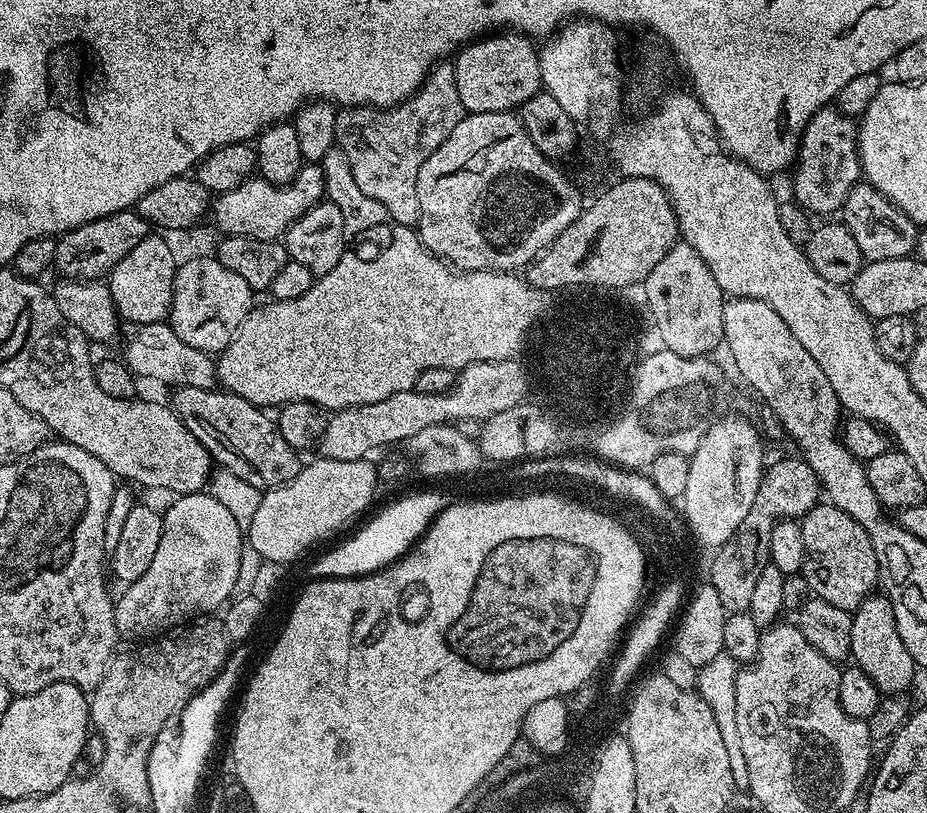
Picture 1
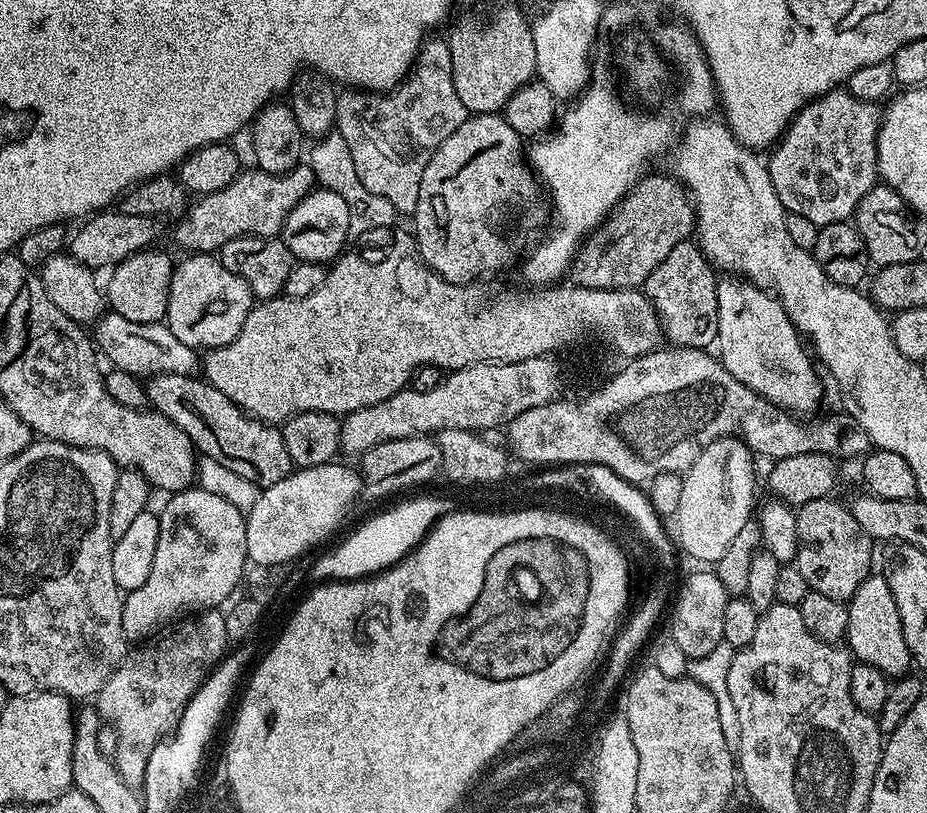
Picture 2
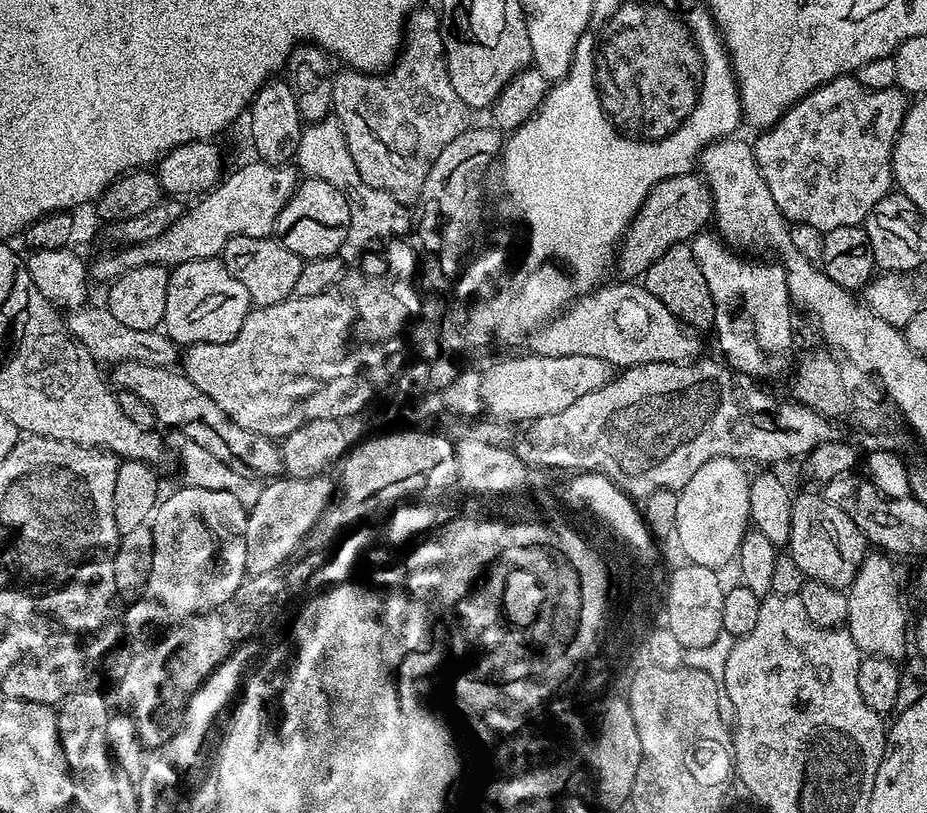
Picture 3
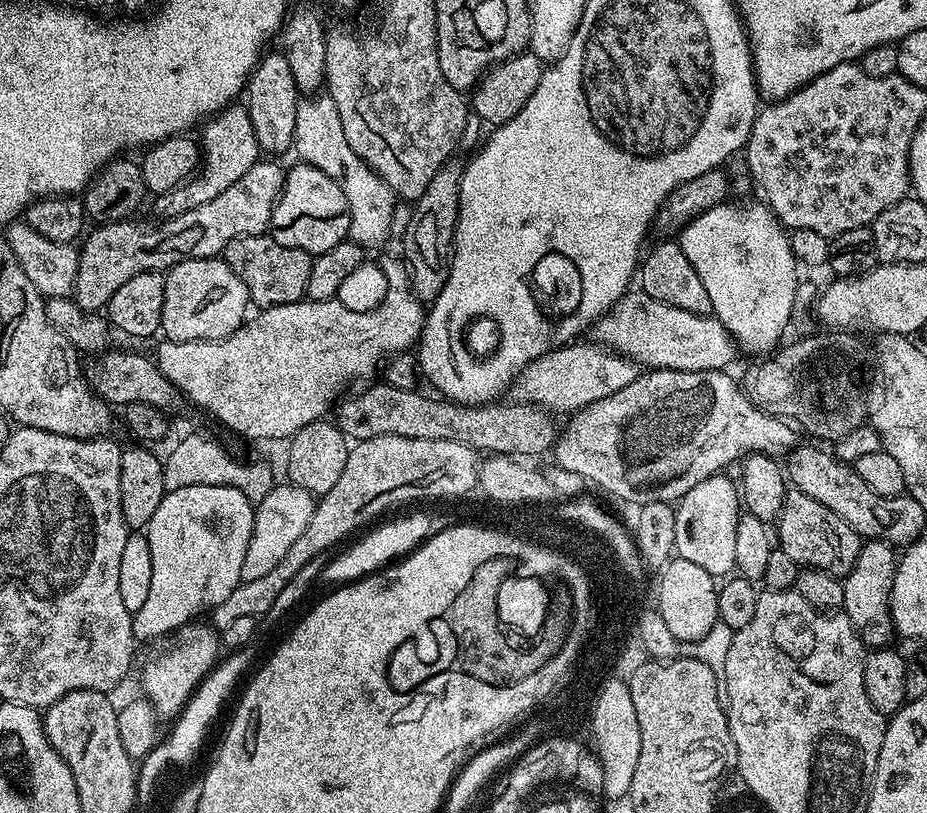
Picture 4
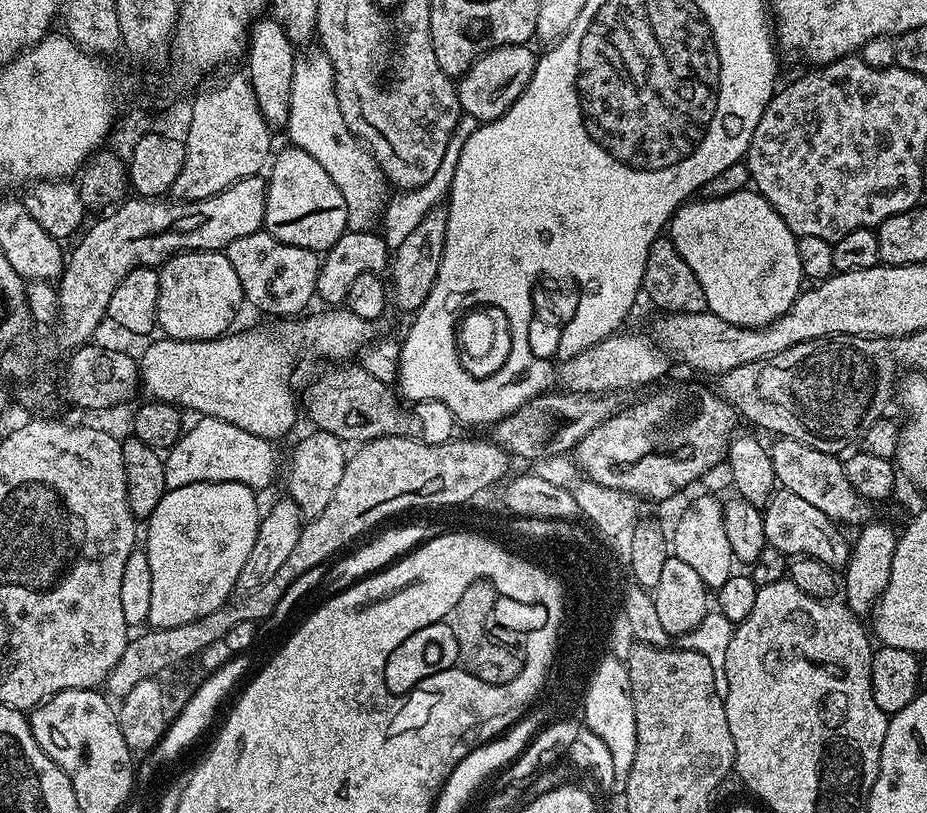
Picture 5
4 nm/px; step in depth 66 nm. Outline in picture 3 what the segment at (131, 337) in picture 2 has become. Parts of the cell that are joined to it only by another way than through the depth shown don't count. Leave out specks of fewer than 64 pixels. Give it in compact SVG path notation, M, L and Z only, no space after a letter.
M85 306L71 309L67 313L66 323L69 332L78 342L82 342L82 346L86 346L86 350L90 350L90 354L97 362L112 360L111 362L117 364L123 360L137 360L163 368L177 363L178 345L167 334L160 330L134 330L131 326L118 322L118 318L110 314L107 306L100 306L100 308Z

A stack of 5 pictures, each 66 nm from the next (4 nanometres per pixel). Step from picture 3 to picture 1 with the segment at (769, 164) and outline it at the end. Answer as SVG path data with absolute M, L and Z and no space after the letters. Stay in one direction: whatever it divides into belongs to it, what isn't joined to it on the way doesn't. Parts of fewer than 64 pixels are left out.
M835 106L820 108L810 118L800 139L800 152L791 169L792 192L795 203L816 218L828 218L831 212L839 213L846 202L846 194L861 183L860 151L856 148L858 124L851 116Z

